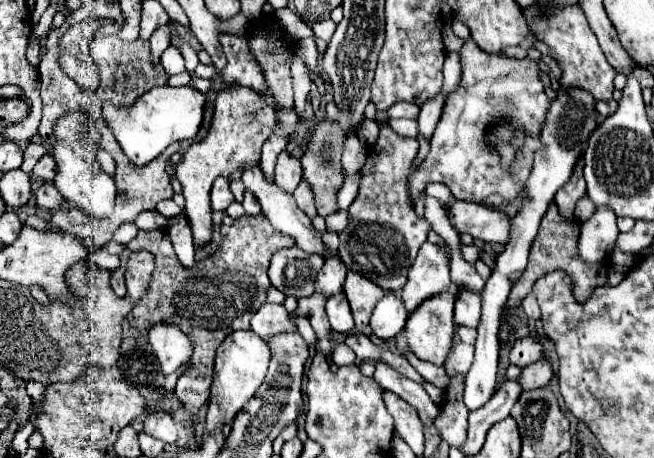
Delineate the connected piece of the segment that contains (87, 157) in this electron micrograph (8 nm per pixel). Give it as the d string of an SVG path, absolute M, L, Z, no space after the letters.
M85 110L69 112L57 118L57 124L53 126L53 134L57 138L53 146L53 156L57 160L57 178L55 178L57 190L65 196L65 200L71 206L81 208L91 218L109 216L113 210L117 190L115 190L113 178L105 174L99 166L99 160L97 160L99 132L95 124L91 122L91 116Z

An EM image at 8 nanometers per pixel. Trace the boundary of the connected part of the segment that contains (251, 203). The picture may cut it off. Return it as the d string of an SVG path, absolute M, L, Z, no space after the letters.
M245 190L243 208L245 208L245 212L247 212L247 214L259 214L259 212L261 212L257 198L255 198L255 196L253 196L253 192L249 192L249 190Z

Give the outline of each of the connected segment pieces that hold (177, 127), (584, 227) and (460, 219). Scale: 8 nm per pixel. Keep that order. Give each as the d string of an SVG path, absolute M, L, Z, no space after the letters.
M191 84L179 88L159 86L159 88L151 88L141 98L137 98L133 106L105 104L103 116L107 126L113 130L117 142L121 144L125 156L133 164L143 166L149 164L153 158L157 158L169 144L197 136L203 122L205 102L207 96L195 90Z
M597 208L587 222L581 224L579 236L579 256L593 264L603 260L615 246L617 240L617 224L615 212L611 208Z
M453 200L451 208L451 222L459 234L469 232L473 238L483 242L501 242L509 240L511 220L505 212L497 212L497 208L485 208L483 204Z

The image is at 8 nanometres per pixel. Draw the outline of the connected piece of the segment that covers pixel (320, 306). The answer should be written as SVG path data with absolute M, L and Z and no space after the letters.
M313 292L307 298L299 298L297 314L305 316L311 322L311 326L313 326L317 338L319 338L317 350L323 350L325 354L329 354L329 350L331 350L331 340L329 340L331 326L329 326L329 320L327 320L325 302L327 302L327 296L321 296L321 292Z

